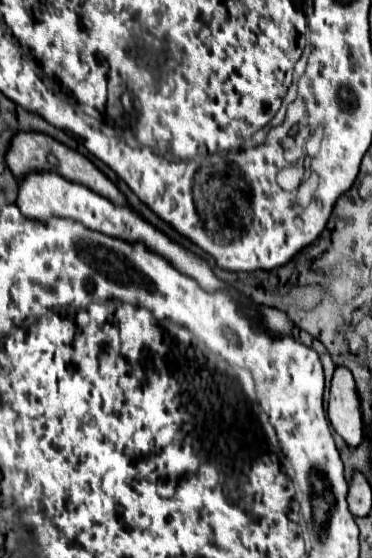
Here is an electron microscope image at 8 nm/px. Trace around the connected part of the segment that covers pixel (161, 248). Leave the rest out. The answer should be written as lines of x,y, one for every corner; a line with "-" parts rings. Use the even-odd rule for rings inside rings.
30,174
30,178
22,178
18,182
18,200
16,200
16,204
18,204
20,212
26,218
32,218
32,220
46,222
52,216
72,218
72,220
82,222
90,230
96,230
96,232
102,232
102,234
108,234
108,236
114,236
114,238
120,238
120,240
126,240
126,242
142,240
154,252
158,252
160,256
174,262
174,266
178,270
182,270
182,274
194,278
202,288
206,288
206,290
228,288
224,282
220,282
212,274
210,266
202,258
194,256
192,252
188,252
182,246
168,240
160,230
156,230
146,220
142,220
134,210
130,210
126,206
114,206
110,200
102,198
100,194
94,194
90,188
86,188
82,184
66,182
66,178
58,178
58,174

